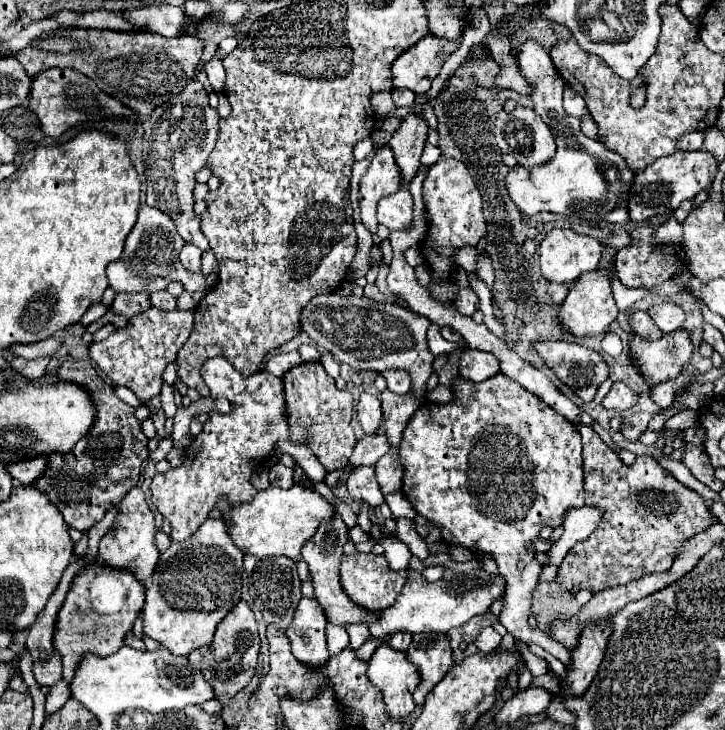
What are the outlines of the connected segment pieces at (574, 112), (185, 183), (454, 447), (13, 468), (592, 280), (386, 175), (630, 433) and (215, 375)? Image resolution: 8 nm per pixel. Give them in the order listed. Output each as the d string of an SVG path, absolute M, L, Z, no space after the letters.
M565 88L565 92L563 92L563 108L573 118L583 118L587 114L583 98L579 98L579 94L575 94L573 88Z
M192 79L179 94L177 106L157 106L145 120L143 136L143 166L147 178L147 204L169 214L177 226L177 234L185 242L197 244L201 250L209 248L207 238L199 228L199 216L193 212L195 172L205 166L217 138L219 114L209 106L209 94L203 84Z
M503 372L495 374L493 378L489 380L483 380L483 382L469 382L461 376L455 376L453 378L453 384L451 384L451 394L453 394L453 400L447 402L447 404L435 404L435 402L425 402L417 408L417 412L413 414L413 418L409 420L405 432L403 432L403 440L401 440L401 452L399 452L399 458L401 458L401 464L405 468L405 474L403 474L403 494L405 498L413 504L413 508L417 510L417 514L421 514L423 518L431 520L433 524L441 526L441 536L443 536L443 542L447 544L461 544L465 548L469 548L471 552L489 552L495 556L495 562L499 566L499 572L501 576L505 578L507 582L507 596L505 596L505 606L499 614L499 620L501 624L509 630L509 634L513 634L517 640L521 642L527 642L527 644L537 644L541 646L543 650L547 650L549 654L553 654L555 658L559 658L563 664L569 664L569 658L571 658L571 652L567 648L563 648L561 644L557 644L555 640L551 640L549 634L545 634L543 630L539 628L531 628L527 624L527 618L529 618L529 608L531 608L531 592L537 584L537 576L541 572L541 564L533 558L533 548L531 548L531 540L535 540L539 536L539 530L543 526L561 526L563 524L563 512L567 508L577 508L577 506L583 506L583 498L585 498L585 490L583 490L583 458L581 458L581 436L577 434L575 426L565 420L563 416L559 416L553 408L549 408L545 402L541 402L541 398L537 398L535 394L531 394L529 390L525 390L521 384L513 382L509 376L505 378Z
M35 456L35 458L23 458L19 462L9 462L5 468L9 470L11 478L19 480L21 484L29 486L29 482L33 478L37 478L43 470L45 470L45 464L47 464L47 458L43 456Z
M613 264L607 268L597 268L593 272L581 274L567 298L563 300L563 308L559 312L561 324L575 336L595 336L607 330L607 326L617 318L619 310L613 300L613 288L611 288L611 274L613 274Z
M383 146L373 156L367 174L361 178L361 190L359 190L359 206L361 206L361 220L371 230L377 232L377 200L385 194L391 194L403 186L401 170L397 168L397 162L393 158L393 152L389 146Z
M639 412L624 419L623 428L621 428L621 434L625 434L625 438L629 440L637 440L641 436L641 432L647 430L647 424L649 420L653 418L655 414L649 414L649 412Z
M211 358L205 362L201 376L211 390L211 398L227 398L233 404L233 410L229 414L209 412L203 432L195 436L185 450L183 464L165 474L157 474L151 482L151 502L171 522L173 542L189 540L197 532L197 526L207 520L207 514L221 496L233 504L249 502L257 494L249 480L253 470L275 450L277 442L289 440L281 378L267 370L241 378L225 358Z

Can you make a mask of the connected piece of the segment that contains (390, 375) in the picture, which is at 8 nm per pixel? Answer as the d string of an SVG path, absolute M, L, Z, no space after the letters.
M386 370L382 373L387 381L387 388L391 392L404 395L411 387L411 379L405 370Z

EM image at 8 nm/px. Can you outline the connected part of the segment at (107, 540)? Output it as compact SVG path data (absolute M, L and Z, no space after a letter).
M133 486L127 492L127 496L121 500L113 526L99 542L99 558L97 560L105 562L113 568L129 568L145 584L151 578L151 574L157 566L157 560L159 560L159 550L155 546L155 532L157 532L155 518L153 518L153 512L145 500L145 494L139 486Z

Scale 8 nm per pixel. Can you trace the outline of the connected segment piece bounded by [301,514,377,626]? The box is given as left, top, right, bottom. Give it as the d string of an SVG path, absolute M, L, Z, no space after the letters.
M333 514L331 520L321 520L321 526L317 528L317 532L305 542L303 550L301 550L301 558L309 564L309 572L313 578L313 588L315 588L315 596L321 604L321 608L325 610L325 616L331 624L347 624L347 622L373 622L373 618L377 618L377 614L369 614L365 608L349 602L347 594L341 590L341 582L339 582L339 562L343 556L343 546L347 542L347 526L341 520L339 514Z

